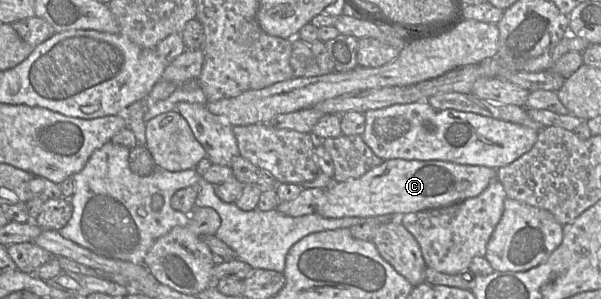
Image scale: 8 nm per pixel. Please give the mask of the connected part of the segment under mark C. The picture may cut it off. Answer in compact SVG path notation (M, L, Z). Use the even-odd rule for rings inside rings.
M389 159L355 179L334 183L325 190L316 213L326 218L405 215L447 207L481 194L497 179L497 169L441 160Z

